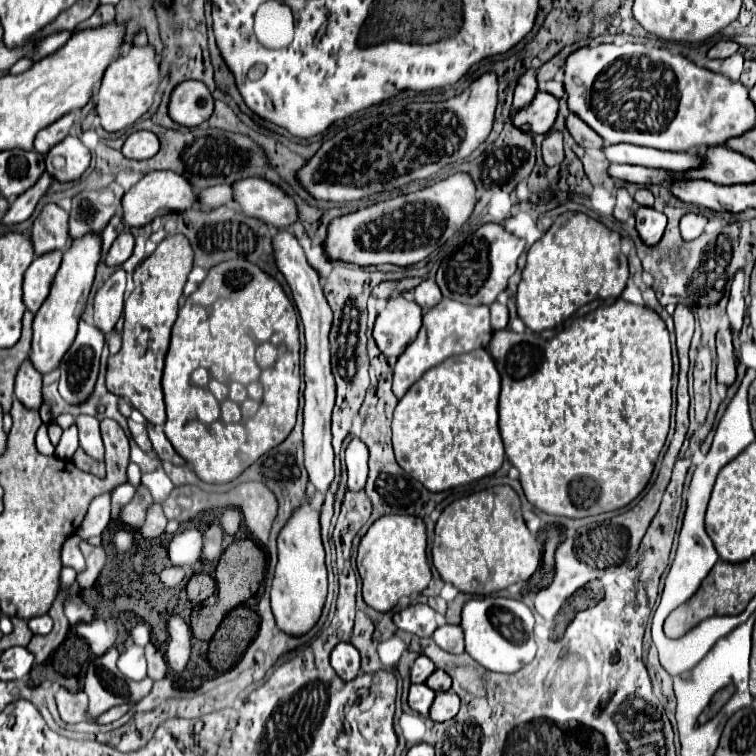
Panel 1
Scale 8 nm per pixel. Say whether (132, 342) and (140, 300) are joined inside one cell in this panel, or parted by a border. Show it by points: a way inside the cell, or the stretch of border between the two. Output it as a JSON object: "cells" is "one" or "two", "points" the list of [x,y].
{"cells":"one","points":[[132,320]]}

